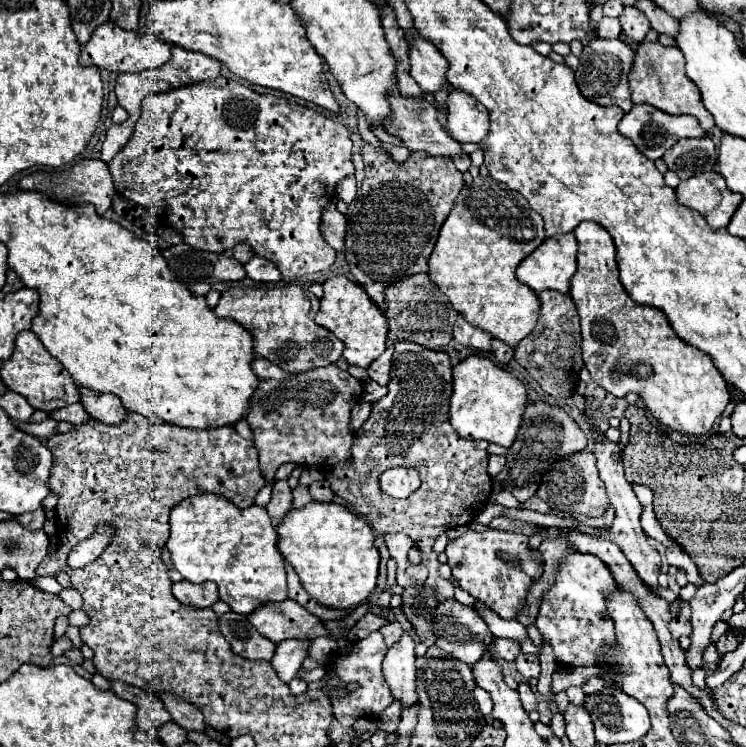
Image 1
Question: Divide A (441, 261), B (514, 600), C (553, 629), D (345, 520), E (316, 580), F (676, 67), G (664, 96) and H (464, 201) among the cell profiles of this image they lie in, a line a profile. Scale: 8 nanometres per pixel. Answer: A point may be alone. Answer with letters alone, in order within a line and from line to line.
A H
B
C
D E
F G

